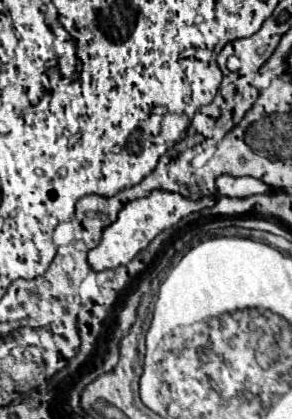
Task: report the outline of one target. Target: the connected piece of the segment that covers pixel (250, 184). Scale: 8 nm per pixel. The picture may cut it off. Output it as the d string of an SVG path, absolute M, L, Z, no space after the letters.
M220 176L216 180L218 194L222 196L234 196L234 198L246 198L250 194L266 194L268 186L254 178L234 178L234 176Z

